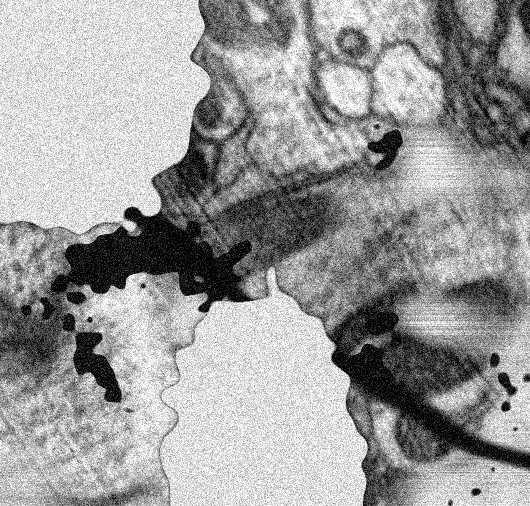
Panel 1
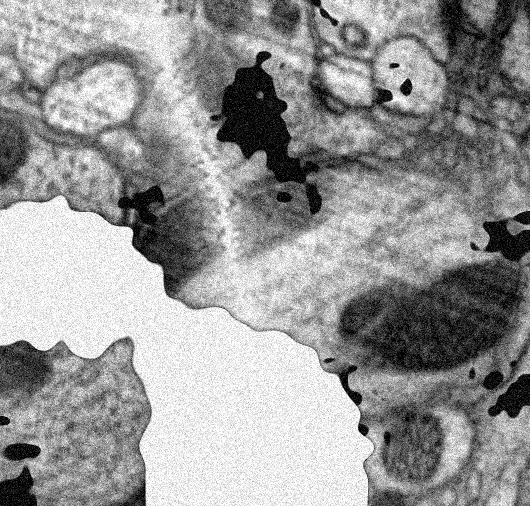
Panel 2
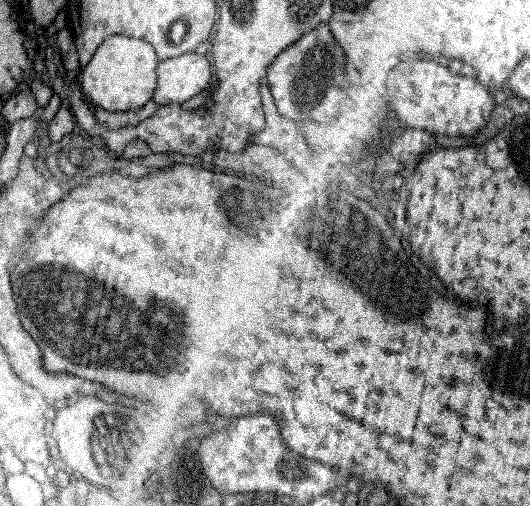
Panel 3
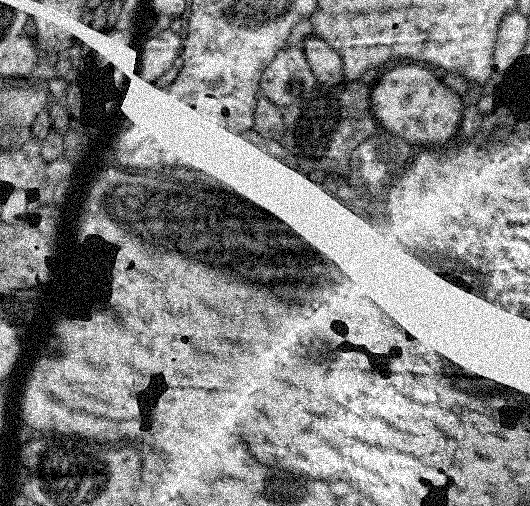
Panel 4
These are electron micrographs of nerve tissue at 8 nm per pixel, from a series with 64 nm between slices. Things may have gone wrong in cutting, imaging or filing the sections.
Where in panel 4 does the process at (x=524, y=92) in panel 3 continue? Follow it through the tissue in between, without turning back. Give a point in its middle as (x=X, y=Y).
(x=513, y=34)

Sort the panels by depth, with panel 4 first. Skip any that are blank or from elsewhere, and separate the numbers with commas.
4, 1, 2, 3

